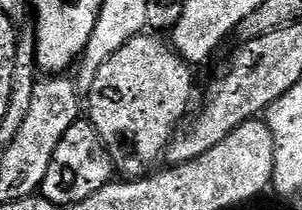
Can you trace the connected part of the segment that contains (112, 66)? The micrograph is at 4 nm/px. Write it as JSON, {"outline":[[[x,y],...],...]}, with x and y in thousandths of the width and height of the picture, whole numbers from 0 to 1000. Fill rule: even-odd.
{"outline":[[[503,152],[444,171],[325,329],[321,376],[285,443],[288,576],[301,581],[358,710],[374,795],[394,824],[401,810],[411,824],[401,833],[424,857],[474,848],[507,824],[513,790],[503,786],[526,752],[546,748],[563,667],[626,538],[623,481],[636,467],[639,319],[613,295],[546,186],[540,200],[530,181],[540,176]]]}

